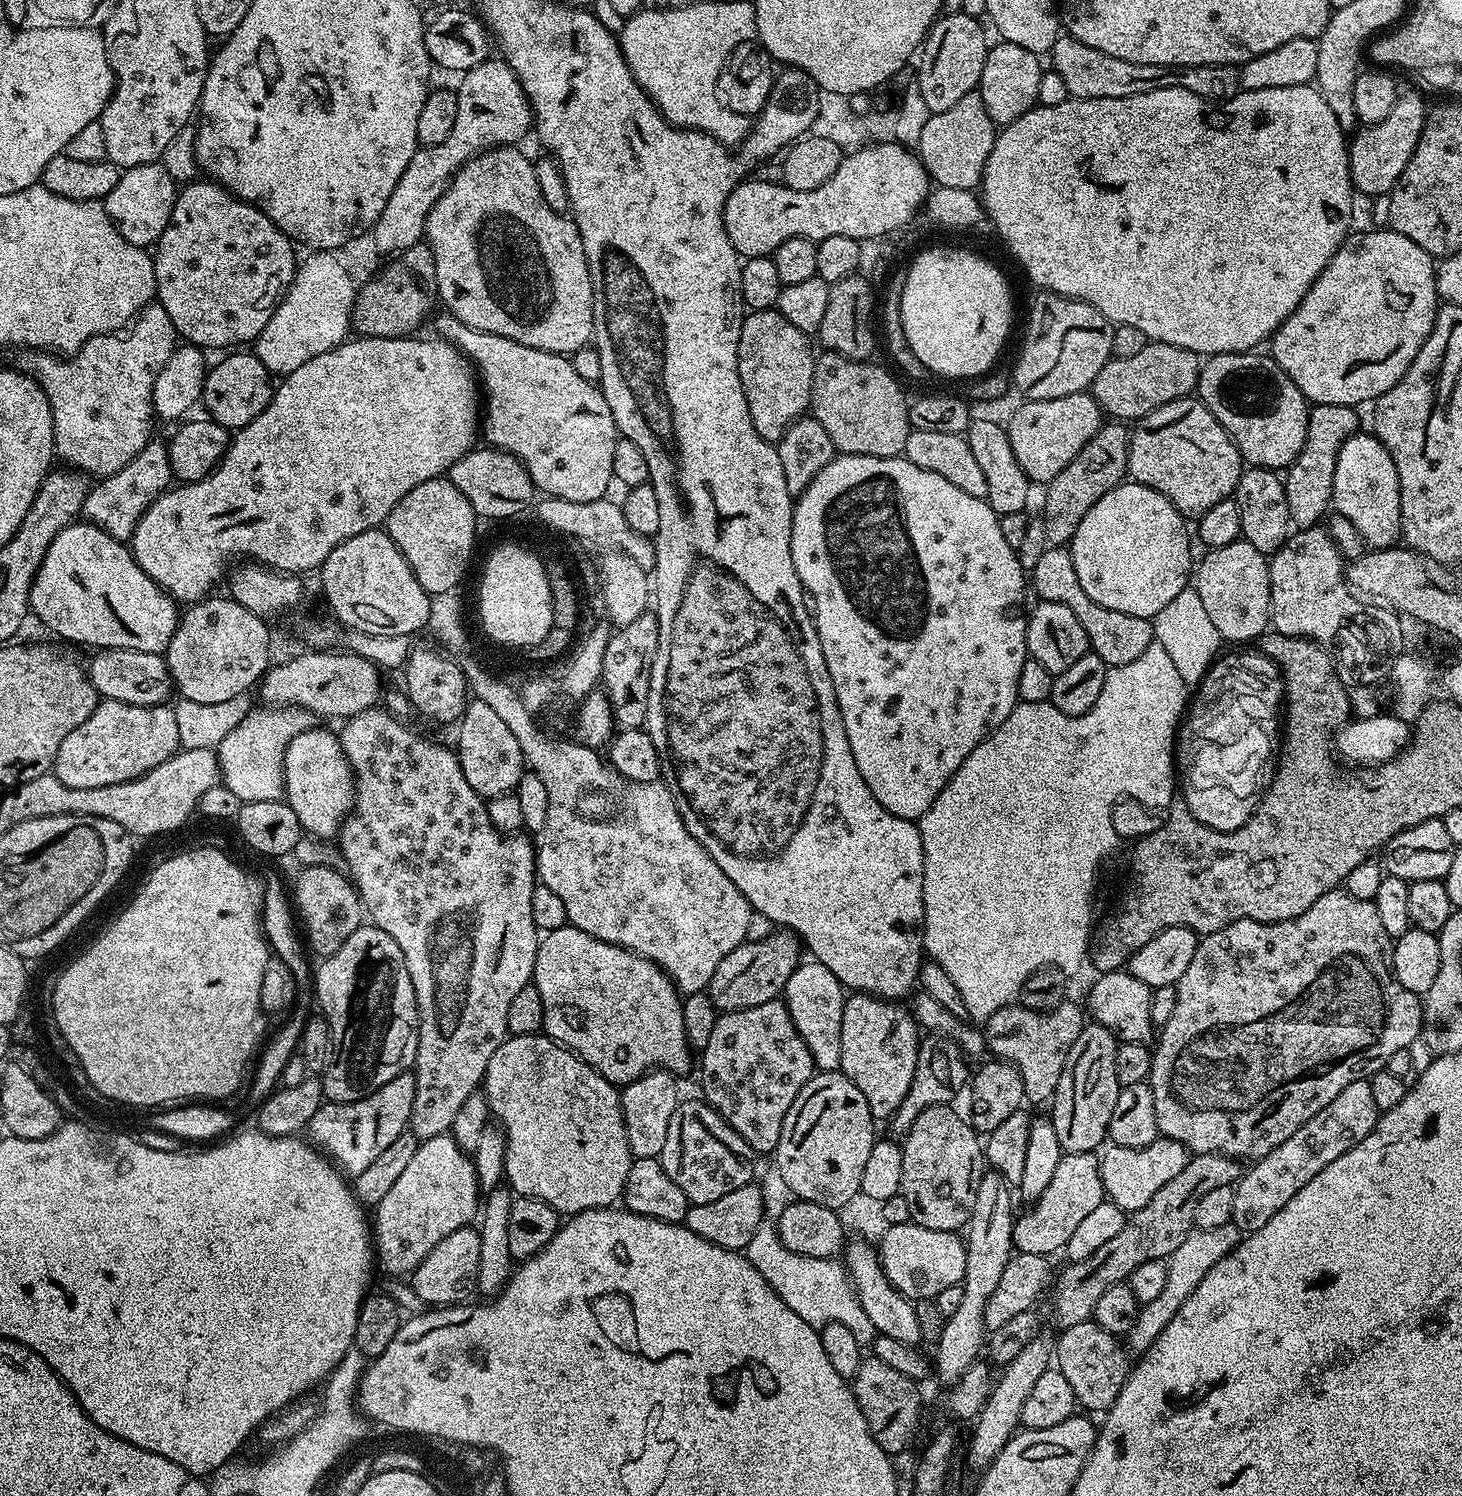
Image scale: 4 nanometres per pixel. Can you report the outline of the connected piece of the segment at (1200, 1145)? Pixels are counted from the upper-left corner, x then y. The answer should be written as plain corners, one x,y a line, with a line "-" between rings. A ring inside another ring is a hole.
1347,890
1322,894
1322,898
1318,898
1318,902
1314,902
1306,914
1298,914
1298,918
1273,924
1239,920
1230,922
1230,926
1217,932
1201,935
1194,958
1190,958
1190,966
1186,966
1186,974
1182,974
1180,981
1175,984
1174,1014
1170,1014
1170,1022
1159,1029
1158,1039
1152,1048
1152,1065
1146,1083
1154,1094
1157,1133
1178,1141
1192,1154
1220,1152
1224,1156
1255,1162
1261,1156
1270,1154
1274,1146
1282,1146
1282,1142
1286,1142
1294,1130
1310,1122
1318,1110
1330,1106
1330,1102
1334,1102
1334,1098
1338,1098
1338,1094
1342,1094
1350,1082
1368,1080
1387,1065
1390,1054
1408,1048
1415,1040
1421,1039
1424,1005
1421,997
1415,996
1396,981
1396,975
1392,973
1393,943
1394,938
1386,934
1382,927
1375,900
1354,898

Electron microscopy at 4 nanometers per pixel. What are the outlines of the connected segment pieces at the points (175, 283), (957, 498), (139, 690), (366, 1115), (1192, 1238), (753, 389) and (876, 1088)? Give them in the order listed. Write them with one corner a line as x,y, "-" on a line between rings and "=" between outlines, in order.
197,178
177,191
169,224
154,245
155,299
170,314
170,322
174,322
177,333
187,343
204,350
247,345
244,343
255,341
266,322
270,322
274,310
288,293
296,276
295,250
294,241
278,230
260,208
238,199
211,179
=
837,454
833,456
832,461
826,467
818,470
814,482
810,482
810,486
806,486
803,494
795,497
792,505
790,554
794,558
794,570
798,570
800,584
810,597
810,604
814,609
816,633
822,646
822,654
826,658
826,670
830,670
830,682
834,682
834,694
838,702
838,710
842,714
842,726
846,726
846,738
850,738
850,754
854,754
854,762
858,762
858,774
862,774
866,786
870,786
870,794
874,794
874,798
878,798
878,802
882,802
882,806
886,810
890,810
890,814
913,822
919,821
920,817
926,814
926,810
930,810
930,806
934,806
934,798
938,798
938,794
942,794
946,782
950,782
950,778
954,778
958,766
962,766
962,762
966,762
966,758
970,758
970,750
974,750
974,746
981,744
993,730
1002,726
1002,722
1006,722
1006,718
1010,718
1010,710
1014,710
1014,706
1018,702
1018,674
1022,674
1022,666
1025,660
1029,659
1028,649
1024,647
1026,612
1025,609
1020,609
1020,603
1024,600
1024,588
1026,592
1026,569
1016,561
1016,549
1006,543
1006,537
1002,535
1000,517
996,515
987,500
970,498
970,494
965,494
963,490
958,490
958,486
946,482
946,478
934,474
934,470
922,470
922,466
914,466
914,462
904,459
903,455
846,456
=
105,648
103,650
97,651
95,653
96,657
92,660
92,665
89,663
87,665
86,671
88,677
92,680
92,685
96,688
97,693
101,697
117,700
118,702
122,702
123,704
133,704
134,706
154,706
155,704
165,703
169,698
168,695
173,695
174,685
172,682
172,675
168,672
168,662
167,659
161,653
158,652
143,652
142,650
130,650
129,648
=
411,1071
398,1074
366,1098
349,1104
325,1102
314,1114
306,1129
313,1145
319,1146
345,1177
354,1178
398,1138
408,1127
410,1110
414,1106
416,1077
=
1233,1223
1218,1226
1218,1230
1196,1228
1189,1232
1186,1242
1182,1242
1182,1246
1178,1246
1178,1250
1174,1250
1174,1254
1168,1256
1166,1286
1162,1288
1162,1294
1158,1294
1158,1298
1154,1298
1154,1302
1141,1307
1134,1326
1126,1334
1127,1351
1132,1354
1143,1354
1150,1346
1154,1346
1158,1334
1162,1334
1162,1330
1166,1330
1166,1326
1170,1326
1174,1314
1178,1314
1178,1310
1182,1310
1182,1302
1186,1302
1186,1298
1190,1298
1190,1294
1194,1294
1198,1282
1202,1282
1202,1278
1206,1278
1208,1271
1222,1258
1226,1258
1226,1254
1233,1252
1240,1245
1241,1239
1240,1227
=
779,310
749,311
738,342
738,374
750,406
754,430
769,442
779,442
786,429
809,411
816,356
809,333
790,326
=
852,994
845,999
839,1071
862,1090
862,1098
866,1098
866,1106
877,1121
887,1121
902,1106
914,1078
921,1039
922,1029
903,1003
867,994

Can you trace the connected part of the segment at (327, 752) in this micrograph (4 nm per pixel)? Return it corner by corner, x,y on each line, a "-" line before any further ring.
313,726
286,746
283,799
290,810
298,814
301,829
309,837
328,842
339,833
344,817
352,811
356,799
356,781
335,731
327,732
320,726

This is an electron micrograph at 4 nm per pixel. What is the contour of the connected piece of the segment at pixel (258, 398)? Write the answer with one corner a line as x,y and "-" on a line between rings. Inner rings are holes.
236,350
225,360
220,360
216,365
207,369
204,378
204,394
202,397
202,408
205,408
207,415
213,420
217,420
223,428
229,430
239,430
254,422
262,410
272,400
274,391
273,381
266,366
248,350

